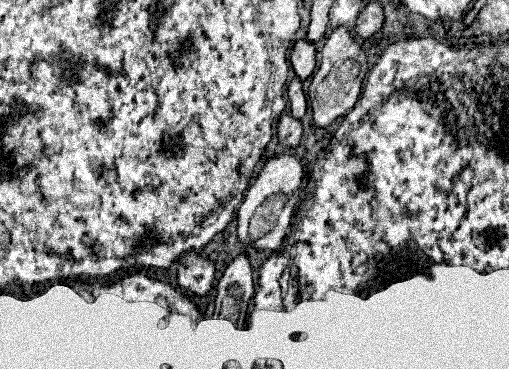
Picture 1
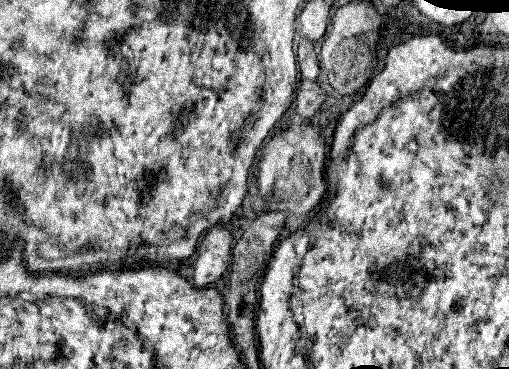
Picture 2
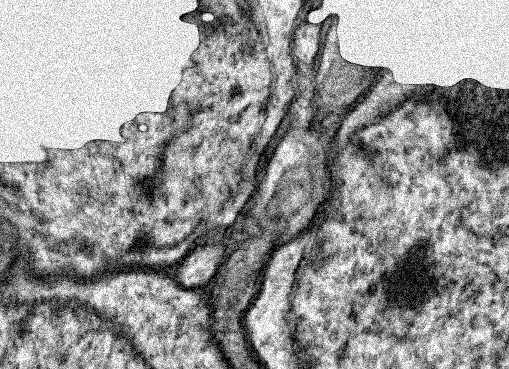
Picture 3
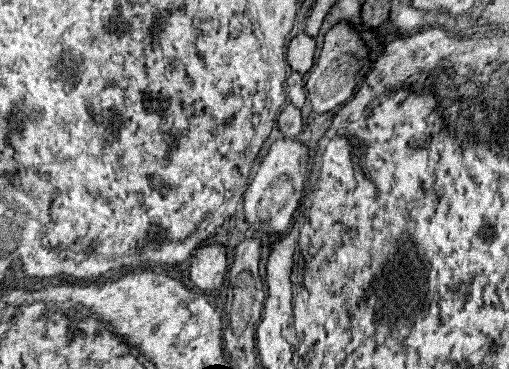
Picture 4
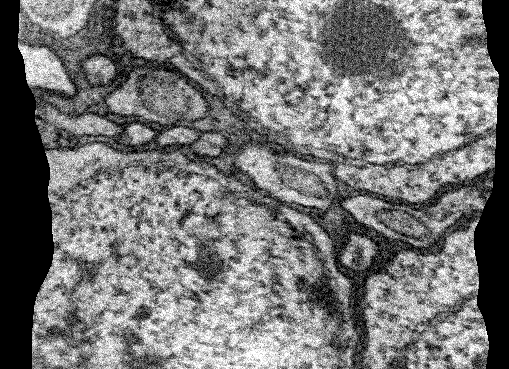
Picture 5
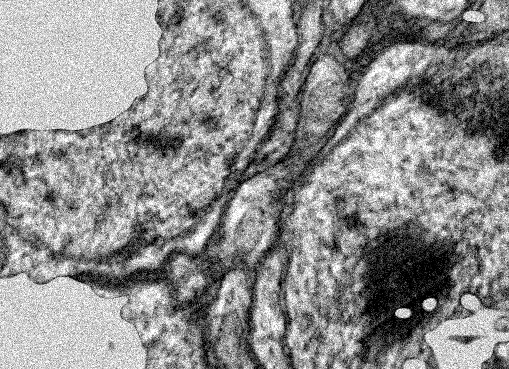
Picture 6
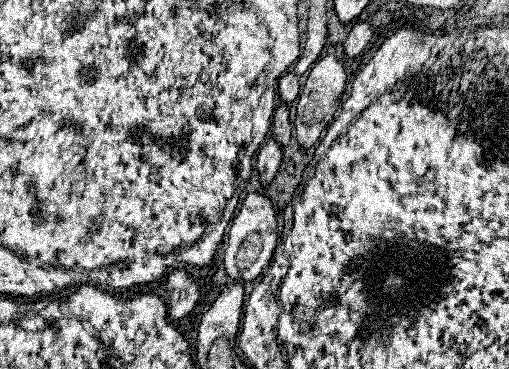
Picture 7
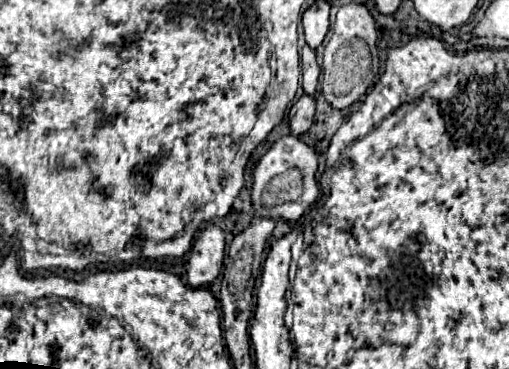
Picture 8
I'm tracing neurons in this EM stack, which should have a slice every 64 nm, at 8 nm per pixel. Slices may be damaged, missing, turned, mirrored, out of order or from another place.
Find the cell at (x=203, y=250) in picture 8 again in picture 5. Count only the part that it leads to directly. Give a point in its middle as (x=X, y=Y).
(x=361, y=250)

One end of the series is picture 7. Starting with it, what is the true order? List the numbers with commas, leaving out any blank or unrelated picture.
7, 6, 5, 1, 4, 3, 8, 2

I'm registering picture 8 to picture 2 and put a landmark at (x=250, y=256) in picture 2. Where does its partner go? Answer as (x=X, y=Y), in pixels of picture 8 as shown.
(x=247, y=254)

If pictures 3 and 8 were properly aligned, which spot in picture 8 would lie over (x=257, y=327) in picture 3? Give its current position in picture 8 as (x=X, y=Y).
(x=259, y=343)

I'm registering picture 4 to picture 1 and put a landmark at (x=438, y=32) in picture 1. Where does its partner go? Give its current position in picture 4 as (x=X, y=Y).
(x=444, y=24)

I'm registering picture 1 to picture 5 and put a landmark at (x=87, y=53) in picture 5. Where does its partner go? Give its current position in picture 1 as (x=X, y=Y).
(x=380, y=13)

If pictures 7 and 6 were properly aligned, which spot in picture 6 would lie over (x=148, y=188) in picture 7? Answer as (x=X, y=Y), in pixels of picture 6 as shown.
(x=143, y=183)

